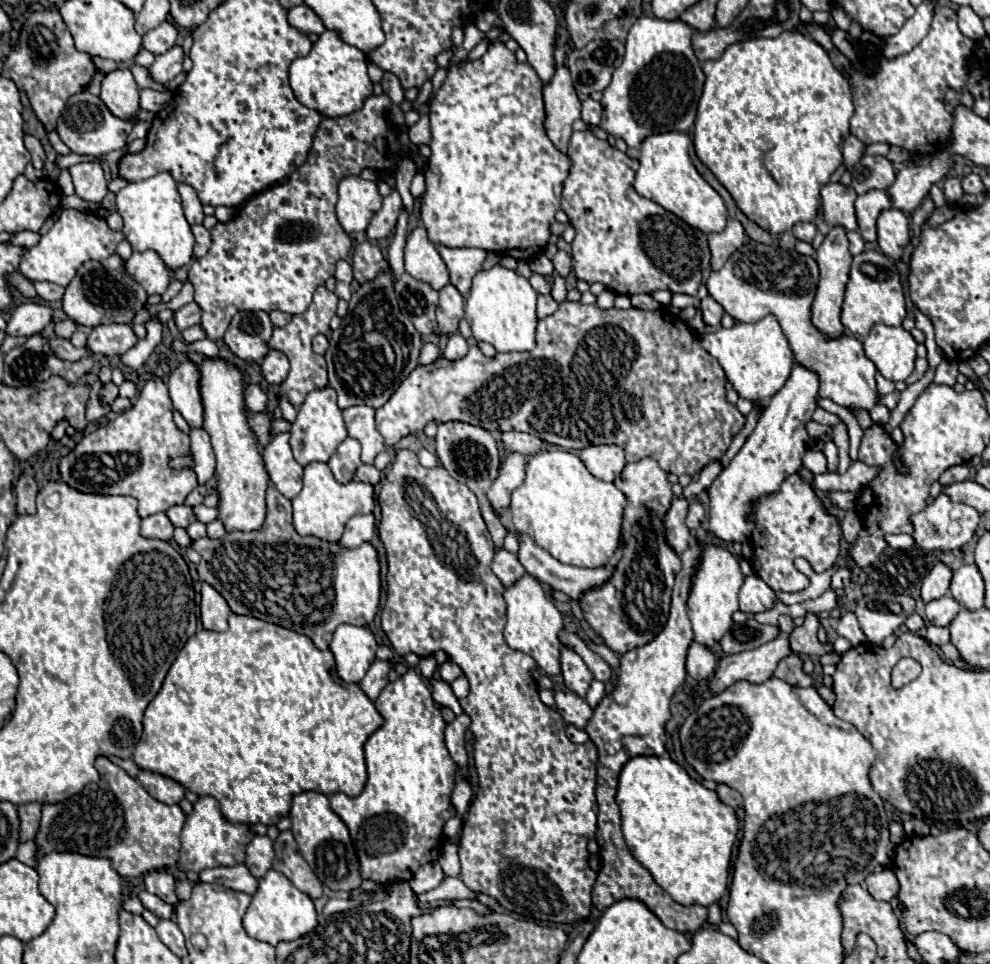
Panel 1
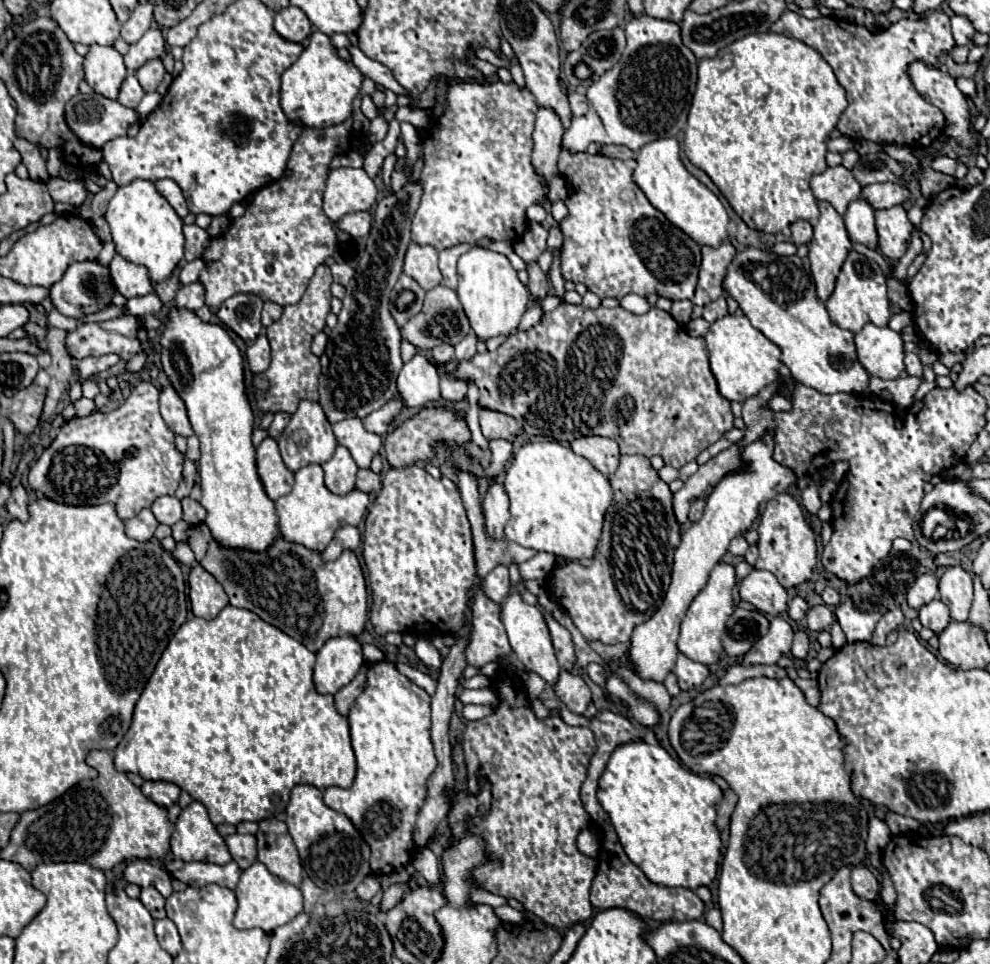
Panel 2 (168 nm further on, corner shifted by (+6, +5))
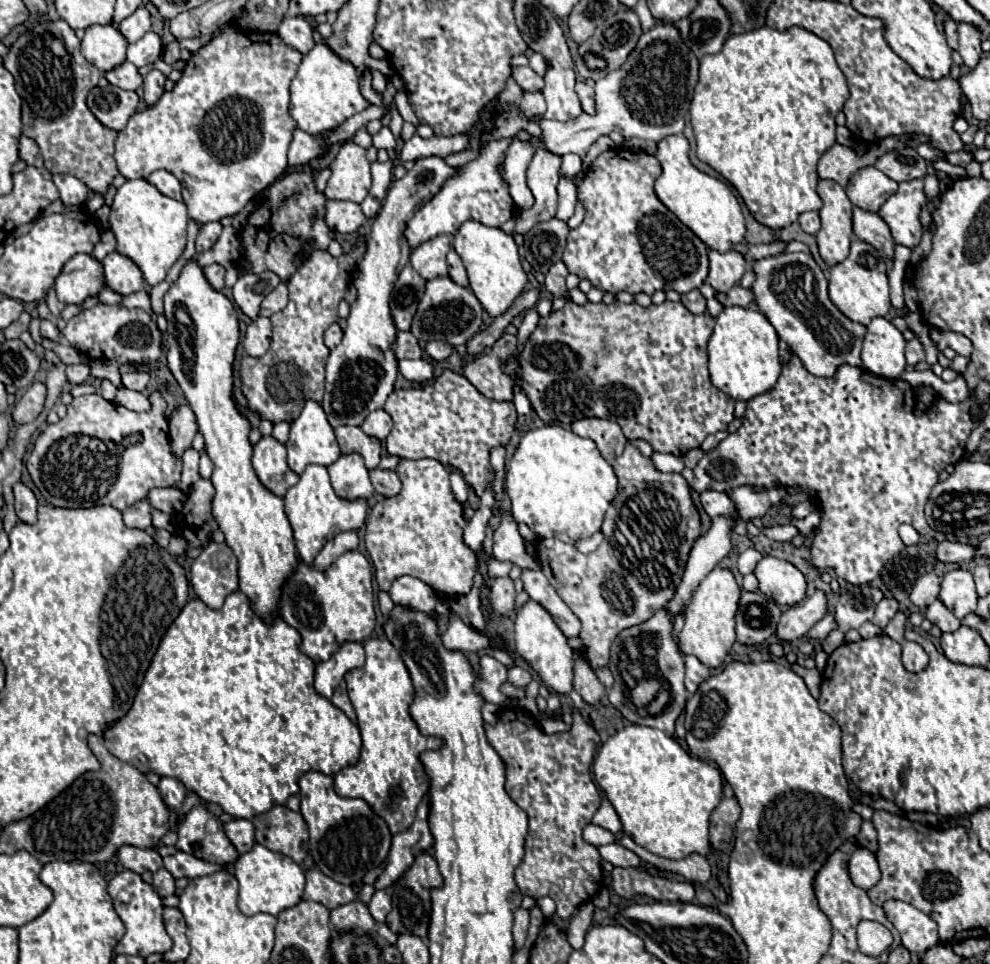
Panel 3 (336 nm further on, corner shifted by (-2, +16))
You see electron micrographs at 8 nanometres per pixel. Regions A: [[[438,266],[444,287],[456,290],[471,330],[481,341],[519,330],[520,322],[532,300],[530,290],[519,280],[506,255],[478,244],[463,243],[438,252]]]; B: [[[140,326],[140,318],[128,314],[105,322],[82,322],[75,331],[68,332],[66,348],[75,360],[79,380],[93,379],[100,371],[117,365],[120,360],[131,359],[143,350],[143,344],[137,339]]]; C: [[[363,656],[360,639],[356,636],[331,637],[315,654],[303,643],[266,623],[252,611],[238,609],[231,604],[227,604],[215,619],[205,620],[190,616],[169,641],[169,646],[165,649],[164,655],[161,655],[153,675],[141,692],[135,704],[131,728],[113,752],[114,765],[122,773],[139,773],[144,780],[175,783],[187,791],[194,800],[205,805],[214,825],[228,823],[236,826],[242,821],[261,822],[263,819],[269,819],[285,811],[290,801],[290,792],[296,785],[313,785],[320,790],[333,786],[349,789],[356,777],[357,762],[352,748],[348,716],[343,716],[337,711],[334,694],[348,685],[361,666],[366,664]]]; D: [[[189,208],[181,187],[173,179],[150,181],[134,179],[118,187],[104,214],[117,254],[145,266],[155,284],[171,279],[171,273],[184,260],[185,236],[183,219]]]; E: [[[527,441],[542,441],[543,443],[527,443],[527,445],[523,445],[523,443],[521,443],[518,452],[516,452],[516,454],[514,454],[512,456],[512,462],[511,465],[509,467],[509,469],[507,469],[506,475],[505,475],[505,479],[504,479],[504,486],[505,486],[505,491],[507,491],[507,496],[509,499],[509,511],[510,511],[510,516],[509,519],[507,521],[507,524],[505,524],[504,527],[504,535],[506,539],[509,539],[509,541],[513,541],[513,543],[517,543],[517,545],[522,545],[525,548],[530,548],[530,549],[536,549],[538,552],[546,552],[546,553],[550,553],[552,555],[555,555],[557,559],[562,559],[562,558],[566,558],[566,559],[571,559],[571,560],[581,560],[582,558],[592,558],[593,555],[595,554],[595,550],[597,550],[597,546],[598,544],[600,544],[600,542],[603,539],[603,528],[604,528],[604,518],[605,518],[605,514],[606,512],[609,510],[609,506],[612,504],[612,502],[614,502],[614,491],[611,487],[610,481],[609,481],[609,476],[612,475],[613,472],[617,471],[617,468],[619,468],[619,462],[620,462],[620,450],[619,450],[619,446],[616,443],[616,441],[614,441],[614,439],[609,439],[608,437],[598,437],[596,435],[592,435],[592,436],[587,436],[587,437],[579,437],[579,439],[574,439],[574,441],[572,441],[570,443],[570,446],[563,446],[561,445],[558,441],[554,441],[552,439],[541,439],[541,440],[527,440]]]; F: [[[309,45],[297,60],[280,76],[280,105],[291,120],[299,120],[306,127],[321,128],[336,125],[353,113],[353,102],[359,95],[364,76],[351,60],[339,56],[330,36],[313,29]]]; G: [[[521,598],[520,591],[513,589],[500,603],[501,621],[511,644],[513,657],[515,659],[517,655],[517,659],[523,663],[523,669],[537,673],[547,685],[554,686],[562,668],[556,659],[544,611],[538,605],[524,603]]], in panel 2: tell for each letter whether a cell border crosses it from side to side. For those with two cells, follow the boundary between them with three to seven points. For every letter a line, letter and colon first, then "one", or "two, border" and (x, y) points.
A: two, border (474, 246), (457, 260), (456, 289)
B: two, border (120, 359), (115, 353), (110, 352), (98, 356), (84, 356), (75, 361)
C: two, border (316, 654), (312, 673), (315, 687), (322, 693), (328, 692), (333, 694)
D: two, border (155, 182), (156, 189), (182, 219)
E: two, border (570, 446), (576, 454), (586, 458), (607, 478)
F: one
G: one

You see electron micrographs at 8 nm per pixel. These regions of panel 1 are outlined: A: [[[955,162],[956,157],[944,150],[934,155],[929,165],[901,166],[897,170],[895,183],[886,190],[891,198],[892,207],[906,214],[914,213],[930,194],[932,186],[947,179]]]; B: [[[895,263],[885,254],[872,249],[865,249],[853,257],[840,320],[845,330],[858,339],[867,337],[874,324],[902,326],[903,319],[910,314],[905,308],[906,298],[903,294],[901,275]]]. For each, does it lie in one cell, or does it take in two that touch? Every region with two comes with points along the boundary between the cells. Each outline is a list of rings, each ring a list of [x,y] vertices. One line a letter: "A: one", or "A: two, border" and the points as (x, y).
A: one
B: one

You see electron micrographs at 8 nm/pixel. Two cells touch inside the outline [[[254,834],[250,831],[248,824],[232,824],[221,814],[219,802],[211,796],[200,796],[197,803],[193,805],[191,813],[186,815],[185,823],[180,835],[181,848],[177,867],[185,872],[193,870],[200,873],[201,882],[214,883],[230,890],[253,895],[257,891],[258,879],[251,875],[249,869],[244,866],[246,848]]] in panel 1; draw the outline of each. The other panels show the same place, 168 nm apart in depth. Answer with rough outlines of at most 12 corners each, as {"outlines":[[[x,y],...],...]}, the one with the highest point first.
{"outlines":[[[200,796],[186,815],[177,867],[244,864],[254,834]],[[244,864],[208,868],[201,882],[253,895],[258,879]]]}

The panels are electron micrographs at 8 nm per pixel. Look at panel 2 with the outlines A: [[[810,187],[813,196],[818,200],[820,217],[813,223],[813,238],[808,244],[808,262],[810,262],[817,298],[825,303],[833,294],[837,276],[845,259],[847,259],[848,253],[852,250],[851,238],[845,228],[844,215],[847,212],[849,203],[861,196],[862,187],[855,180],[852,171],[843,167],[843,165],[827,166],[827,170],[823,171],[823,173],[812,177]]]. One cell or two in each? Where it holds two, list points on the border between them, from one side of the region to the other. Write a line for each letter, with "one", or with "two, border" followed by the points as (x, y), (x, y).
A: two, border (818, 201), (825, 200), (843, 216)

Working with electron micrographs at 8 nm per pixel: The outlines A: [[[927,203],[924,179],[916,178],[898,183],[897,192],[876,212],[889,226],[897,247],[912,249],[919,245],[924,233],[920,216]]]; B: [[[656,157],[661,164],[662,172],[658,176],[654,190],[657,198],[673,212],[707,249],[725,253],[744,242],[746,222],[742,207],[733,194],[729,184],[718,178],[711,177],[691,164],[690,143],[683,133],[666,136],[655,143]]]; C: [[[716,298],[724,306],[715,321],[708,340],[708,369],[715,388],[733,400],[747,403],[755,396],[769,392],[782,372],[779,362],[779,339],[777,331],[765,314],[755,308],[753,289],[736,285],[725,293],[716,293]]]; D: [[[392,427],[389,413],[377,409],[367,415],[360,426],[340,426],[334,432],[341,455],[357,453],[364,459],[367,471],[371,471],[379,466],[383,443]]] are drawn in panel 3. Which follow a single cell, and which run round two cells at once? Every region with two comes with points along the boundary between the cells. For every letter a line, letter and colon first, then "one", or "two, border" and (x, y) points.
A: one
B: one
C: two, border (753, 306), (731, 305), (725, 307)
D: two, border (360, 426), (362, 431), (378, 439), (382, 444)

